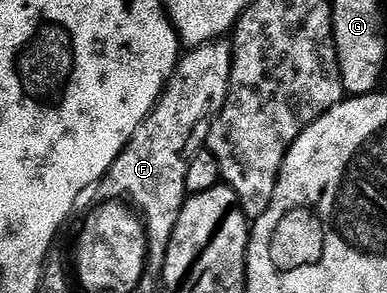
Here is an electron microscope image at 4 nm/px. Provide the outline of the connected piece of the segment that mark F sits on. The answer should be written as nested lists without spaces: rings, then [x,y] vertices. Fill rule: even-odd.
[[[216,41],[206,43],[204,47],[188,50],[180,58],[175,71],[171,74],[170,81],[159,98],[155,108],[151,110],[147,119],[131,135],[127,147],[117,157],[115,164],[104,173],[102,179],[89,189],[81,189],[78,201],[80,208],[90,208],[92,205],[102,204],[104,201],[123,201],[127,198],[128,204],[136,203],[143,210],[142,218],[145,226],[152,236],[159,237],[169,233],[178,223],[178,217],[183,209],[183,204],[189,198],[187,190],[187,174],[191,164],[191,156],[196,150],[195,142],[206,136],[210,126],[219,117],[223,110],[227,94],[231,91],[231,43]]]

